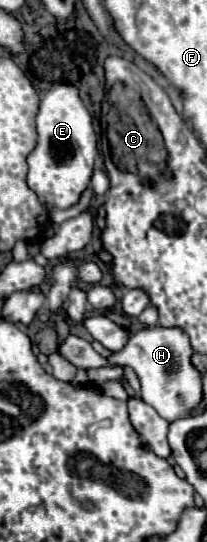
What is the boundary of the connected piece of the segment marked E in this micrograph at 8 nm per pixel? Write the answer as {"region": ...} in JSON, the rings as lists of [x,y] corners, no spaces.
{"region":[[[60,83],[40,96],[37,113],[37,145],[27,157],[27,185],[41,205],[69,209],[79,203],[83,191],[89,189],[97,157],[97,139],[93,119],[79,99],[79,91],[70,83]]]}

